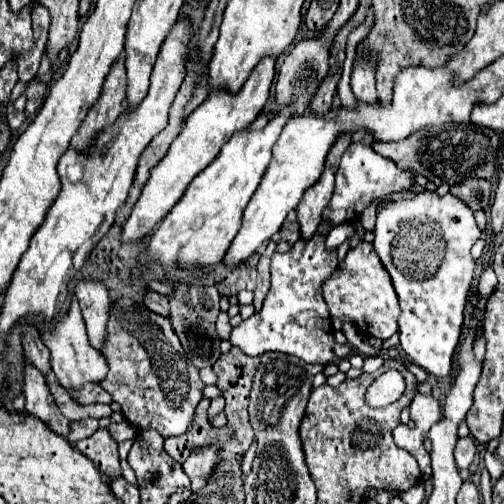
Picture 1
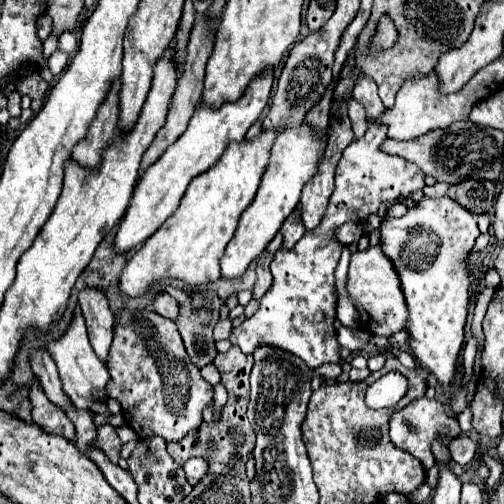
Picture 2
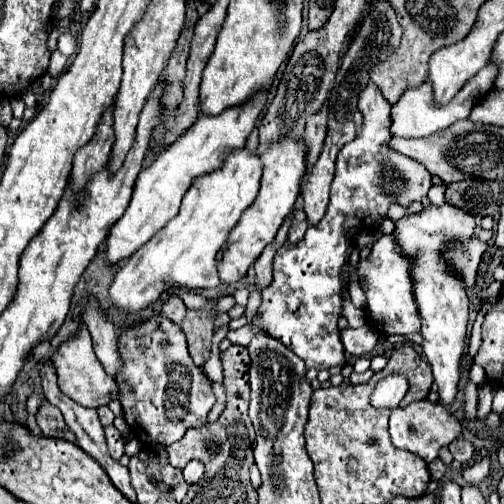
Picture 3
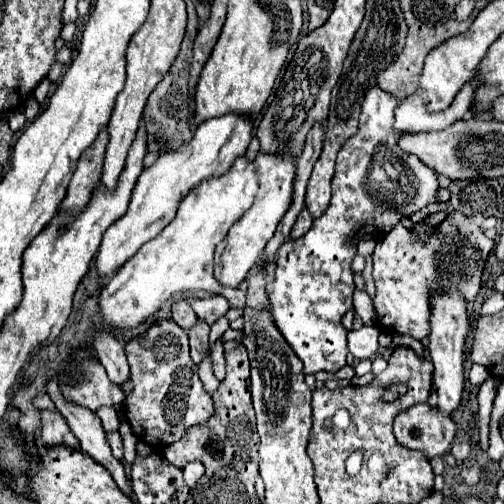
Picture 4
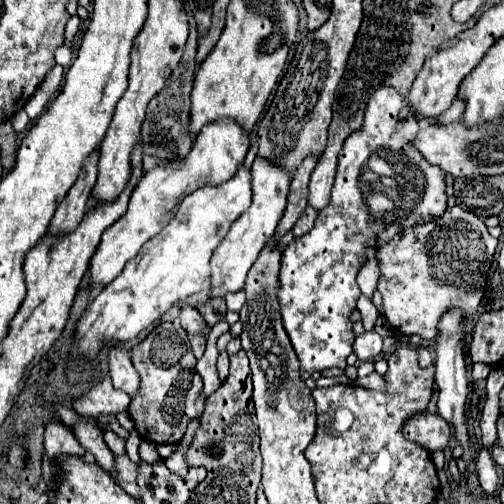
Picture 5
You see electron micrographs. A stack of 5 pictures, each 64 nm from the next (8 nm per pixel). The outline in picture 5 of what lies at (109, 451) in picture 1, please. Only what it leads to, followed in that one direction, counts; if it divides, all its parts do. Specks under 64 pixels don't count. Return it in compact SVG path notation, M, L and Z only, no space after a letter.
M104 432L104 440L108 444L108 448L114 452L114 454L124 454L126 452L126 442L114 434L114 432Z

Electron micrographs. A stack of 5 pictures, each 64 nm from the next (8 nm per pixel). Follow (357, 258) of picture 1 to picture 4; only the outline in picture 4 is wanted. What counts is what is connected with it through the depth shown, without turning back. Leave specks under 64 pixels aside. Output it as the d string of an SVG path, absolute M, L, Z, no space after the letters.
M458 210L450 212L448 218L424 238L408 230L404 224L396 224L394 230L376 244L372 254L378 326L398 334L410 334L416 340L428 338L432 294L436 290L454 290L472 306L482 288L482 272L492 248L494 240L490 240L472 218Z

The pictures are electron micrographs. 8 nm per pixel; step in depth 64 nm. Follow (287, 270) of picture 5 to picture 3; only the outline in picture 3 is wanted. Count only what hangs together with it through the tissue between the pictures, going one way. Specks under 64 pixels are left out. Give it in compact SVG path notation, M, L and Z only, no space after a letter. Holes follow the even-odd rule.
M368 84L362 90L358 110L362 114L362 130L338 152L336 176L332 180L326 216L316 226L310 226L298 244L292 246L286 242L276 252L274 280L268 288L262 290L260 318L252 326L248 324L238 330L228 330L228 340L232 344L248 346L252 336L264 328L270 336L282 340L298 358L302 358L308 370L330 370L334 366L342 368L346 364L338 318L342 316L342 290L346 288L342 268L354 250L354 238L348 236L348 230L376 230L380 220L386 218L390 204L398 202L410 208L412 202L422 202L432 186L432 174L420 162L388 148L388 140L392 138L392 104L384 100L376 84ZM388 166L398 170L404 178L400 194L390 196L388 188L380 180L380 172Z

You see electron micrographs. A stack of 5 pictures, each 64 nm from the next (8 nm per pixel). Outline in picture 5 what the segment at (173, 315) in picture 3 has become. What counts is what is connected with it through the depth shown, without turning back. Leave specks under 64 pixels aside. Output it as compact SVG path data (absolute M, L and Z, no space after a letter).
M184 306L182 312L180 312L180 324L190 336L194 336L198 332L204 332L204 338L208 338L208 334L210 334L210 326L206 324L206 320L202 318L202 314L196 308Z

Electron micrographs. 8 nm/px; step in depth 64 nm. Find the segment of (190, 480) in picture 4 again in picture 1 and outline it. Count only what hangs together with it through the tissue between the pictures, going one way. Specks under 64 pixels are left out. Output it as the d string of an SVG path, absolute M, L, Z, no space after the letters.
M202 448L202 450L192 452L192 456L182 464L184 472L188 474L188 478L190 478L190 482L192 482L192 490L194 490L194 492L198 492L198 490L206 484L208 476L210 476L212 470L214 470L216 458L218 458L218 456L216 456L216 452L214 452L212 448Z

